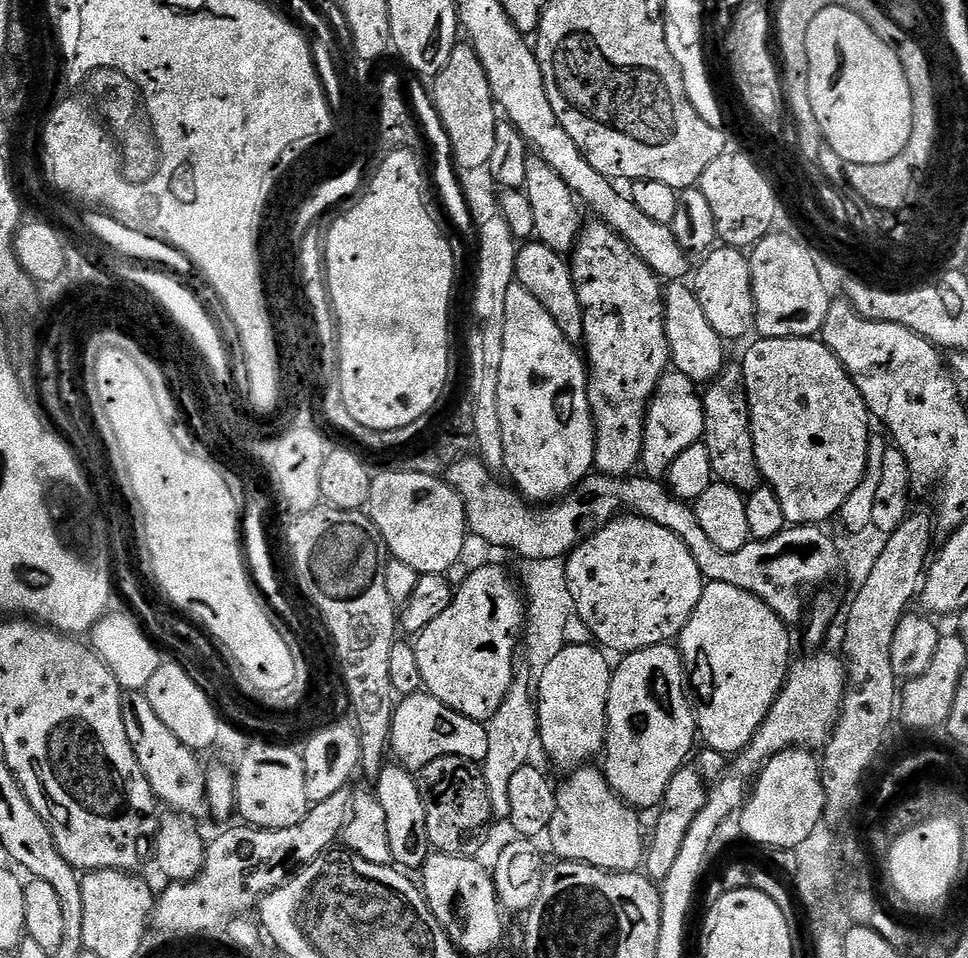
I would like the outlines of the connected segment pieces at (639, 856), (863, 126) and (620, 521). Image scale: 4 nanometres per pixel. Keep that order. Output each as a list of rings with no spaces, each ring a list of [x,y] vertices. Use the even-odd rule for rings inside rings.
[[[596,766],[569,771],[556,788],[556,813],[546,839],[552,852],[564,862],[589,864],[606,872],[635,872],[644,863],[646,832],[640,827],[637,809],[615,792]]]
[[[831,8],[822,10],[806,34],[808,93],[810,106],[821,127],[824,143],[844,164],[881,164],[902,154],[910,142],[911,94],[898,54],[886,46],[883,35],[864,21],[858,12]]]
[[[631,514],[616,517],[605,528],[577,544],[568,553],[564,564],[575,615],[590,626],[593,641],[609,653],[627,654],[675,641],[686,622],[690,622],[706,587],[698,562],[694,562],[694,554],[686,550],[686,542],[682,542],[678,534],[670,534],[666,526],[657,526],[646,518]]]

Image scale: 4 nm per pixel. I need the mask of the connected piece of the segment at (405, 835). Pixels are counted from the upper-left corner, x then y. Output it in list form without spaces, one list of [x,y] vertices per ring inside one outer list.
[[[398,762],[385,763],[378,782],[374,785],[374,795],[386,813],[386,838],[390,838],[390,854],[401,869],[423,869],[430,855],[430,845],[426,834],[426,806],[422,806],[422,794],[417,777]]]

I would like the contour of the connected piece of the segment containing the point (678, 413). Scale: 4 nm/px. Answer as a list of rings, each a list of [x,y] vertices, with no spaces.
[[[669,370],[658,382],[656,392],[648,404],[648,413],[644,419],[644,434],[640,441],[640,463],[643,475],[651,480],[663,481],[674,458],[690,450],[690,446],[701,443],[704,438],[704,401],[698,391],[698,385],[686,374]]]

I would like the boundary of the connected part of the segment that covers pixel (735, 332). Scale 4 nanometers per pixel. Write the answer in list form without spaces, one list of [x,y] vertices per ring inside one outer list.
[[[717,246],[703,257],[696,272],[694,291],[706,319],[726,342],[740,340],[753,331],[756,303],[752,297],[752,265],[741,249]]]

